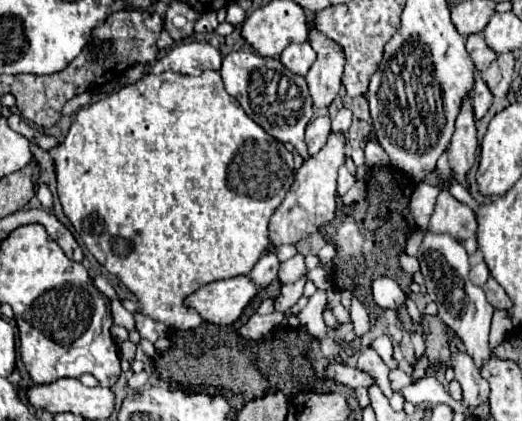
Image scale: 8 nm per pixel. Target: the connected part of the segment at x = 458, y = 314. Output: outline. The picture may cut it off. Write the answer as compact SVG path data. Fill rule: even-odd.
M426 233L416 255L420 263L420 271L426 281L428 295L434 303L438 303L438 317L462 339L466 353L482 365L482 359L488 357L488 333L490 321L494 315L494 307L486 301L486 295L480 287L476 287L468 279L468 253L466 249L446 233Z

